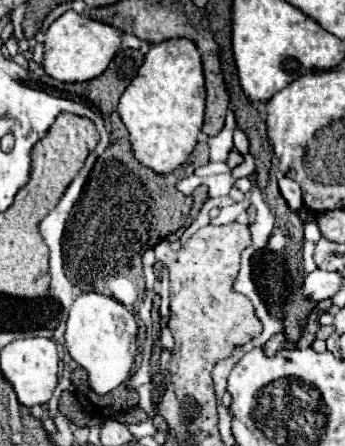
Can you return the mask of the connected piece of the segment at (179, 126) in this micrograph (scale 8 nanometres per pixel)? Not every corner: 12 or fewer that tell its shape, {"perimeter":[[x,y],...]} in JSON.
{"perimeter":[[156,43],[120,97],[134,157],[168,175],[194,151],[204,77]]}

